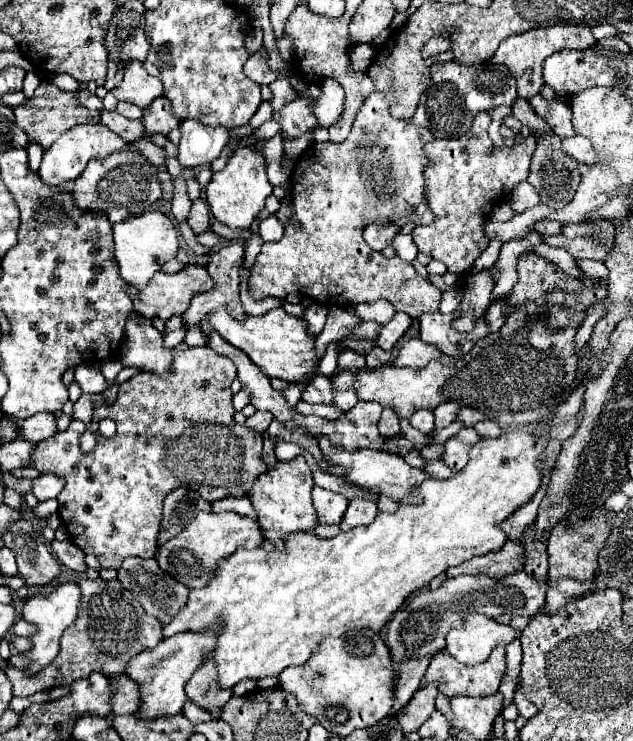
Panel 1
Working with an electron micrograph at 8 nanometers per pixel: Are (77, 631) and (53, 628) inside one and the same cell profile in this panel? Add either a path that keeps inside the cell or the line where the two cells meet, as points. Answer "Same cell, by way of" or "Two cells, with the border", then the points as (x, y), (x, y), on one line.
Two cells, with the border (45, 667), (52, 663), (59, 654), (60, 638), (63, 636), (65, 629), (78, 617), (82, 592)

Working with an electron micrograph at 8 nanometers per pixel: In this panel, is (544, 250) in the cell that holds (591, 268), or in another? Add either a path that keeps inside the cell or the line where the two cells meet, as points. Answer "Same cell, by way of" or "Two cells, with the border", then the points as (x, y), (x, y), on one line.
Two cells, with the border (576, 260), (576, 264), (580, 267), (580, 270), (583, 270), (584, 276)

